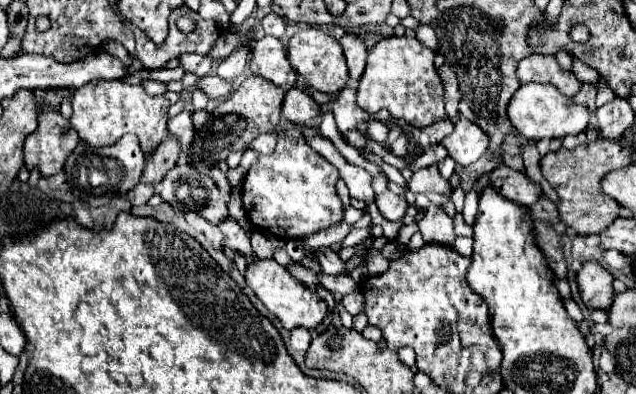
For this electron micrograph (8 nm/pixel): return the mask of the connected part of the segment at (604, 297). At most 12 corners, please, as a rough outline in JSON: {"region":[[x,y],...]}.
{"region":[[597,261],[577,273],[583,303],[607,309],[613,301],[613,275]]}

